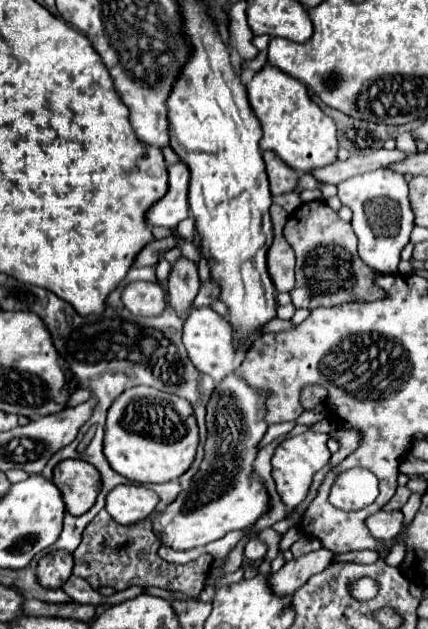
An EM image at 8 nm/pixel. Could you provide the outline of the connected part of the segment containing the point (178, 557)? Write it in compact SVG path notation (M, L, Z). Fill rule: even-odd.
M161 547L159 549L159 555L161 555L161 559L165 559L165 561L169 561L169 563L187 563L187 561L195 560L199 555L195 550L189 551L175 551L175 549L171 549L171 547Z

